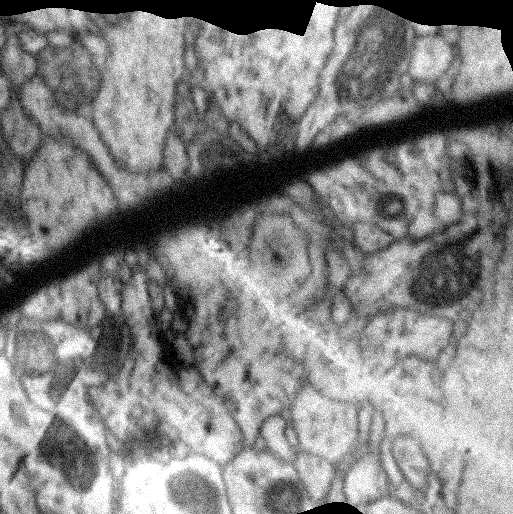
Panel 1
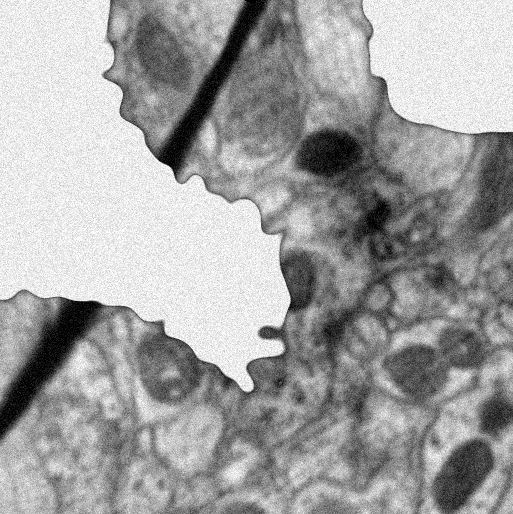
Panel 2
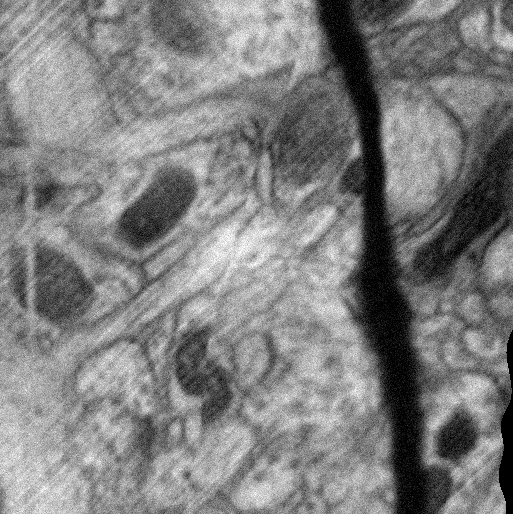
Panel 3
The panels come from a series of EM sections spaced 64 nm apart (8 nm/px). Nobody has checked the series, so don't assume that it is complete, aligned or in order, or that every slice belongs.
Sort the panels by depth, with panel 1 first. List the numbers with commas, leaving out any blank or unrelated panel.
1, 2, 3

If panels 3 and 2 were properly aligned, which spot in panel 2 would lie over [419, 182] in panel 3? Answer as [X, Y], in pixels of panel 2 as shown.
[437, 154]

